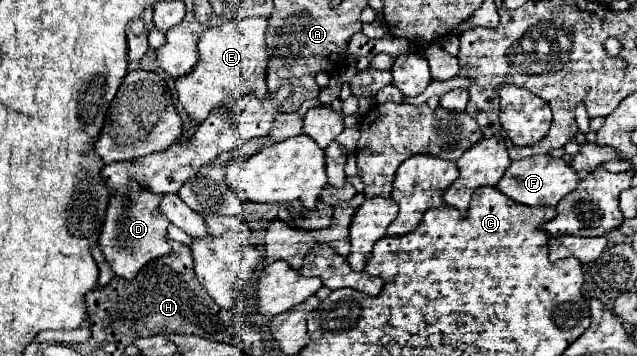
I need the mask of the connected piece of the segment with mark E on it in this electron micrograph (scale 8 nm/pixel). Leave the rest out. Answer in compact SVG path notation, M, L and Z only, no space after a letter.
M248 17L242 21L230 19L220 27L210 27L204 31L198 43L198 67L194 67L194 71L190 71L188 75L176 79L178 99L192 121L204 121L212 109L220 105L228 107L248 93L254 93L260 99L266 97L266 67L270 61L266 31L266 17Z

